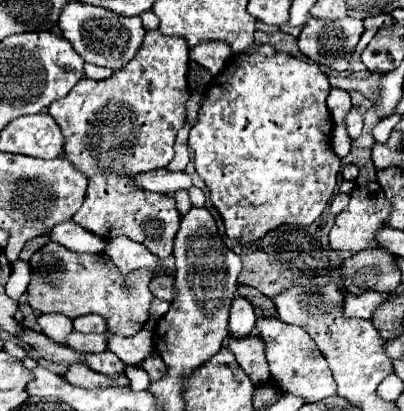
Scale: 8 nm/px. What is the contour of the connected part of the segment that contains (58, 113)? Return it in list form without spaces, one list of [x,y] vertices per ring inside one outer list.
[[[158,30],[146,32],[140,52],[122,70],[114,72],[108,80],[80,80],[64,100],[56,100],[48,108],[48,114],[56,120],[64,134],[64,158],[68,158],[82,174],[88,178],[88,190],[82,208],[74,214],[74,222],[82,228],[102,236],[116,238],[128,236],[138,244],[144,244],[154,256],[166,258],[172,254],[172,242],[180,228],[180,214],[172,196],[160,192],[148,192],[136,188],[132,174],[146,170],[166,168],[174,158],[174,140],[178,130],[186,124],[186,100],[190,98],[190,88],[186,82],[188,72],[188,44],[178,36],[162,36]]]

